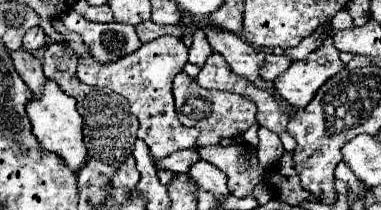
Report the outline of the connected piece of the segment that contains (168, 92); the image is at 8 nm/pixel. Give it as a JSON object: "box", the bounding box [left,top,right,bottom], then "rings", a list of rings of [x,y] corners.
{"box":[52,18,200,158],"rings":[[[54,18],[52,26],[56,28],[56,32],[60,32],[64,36],[64,42],[78,56],[76,76],[80,82],[84,82],[88,86],[98,86],[98,88],[110,88],[128,100],[132,114],[140,122],[138,138],[148,144],[150,154],[154,158],[164,158],[164,156],[170,156],[172,152],[178,152],[178,150],[196,148],[196,138],[200,136],[200,130],[182,126],[182,122],[176,116],[174,98],[172,98],[172,78],[188,62],[188,48],[184,46],[184,42],[180,38],[162,36],[162,38],[156,38],[148,44],[142,44],[136,52],[132,52],[124,58],[102,64],[102,62],[96,62],[92,58],[90,50],[82,42],[82,38],[64,26],[62,18]]]}

